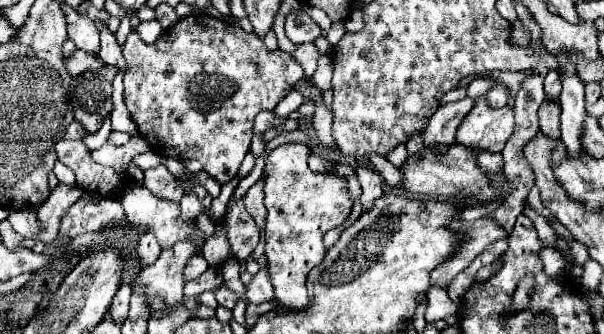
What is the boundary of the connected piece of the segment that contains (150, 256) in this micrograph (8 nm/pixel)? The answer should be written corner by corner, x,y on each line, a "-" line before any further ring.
142,234
140,240
138,240
138,244
134,246
134,256
136,256
138,264
148,266
148,264
152,264
152,262
158,258
158,252
160,252
160,250
162,250
162,248
160,248
158,242
154,240
154,236

